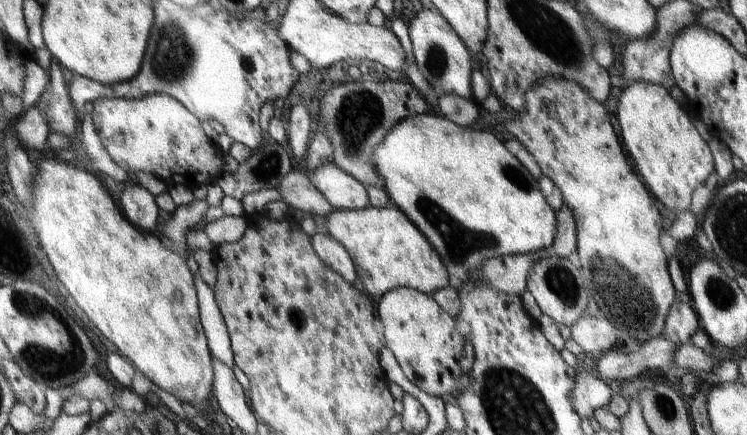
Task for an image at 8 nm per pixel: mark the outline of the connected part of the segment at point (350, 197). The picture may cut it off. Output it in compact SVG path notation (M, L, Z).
M333 162L318 166L318 170L307 170L304 176L336 210L362 210L372 207L370 196L362 183Z

